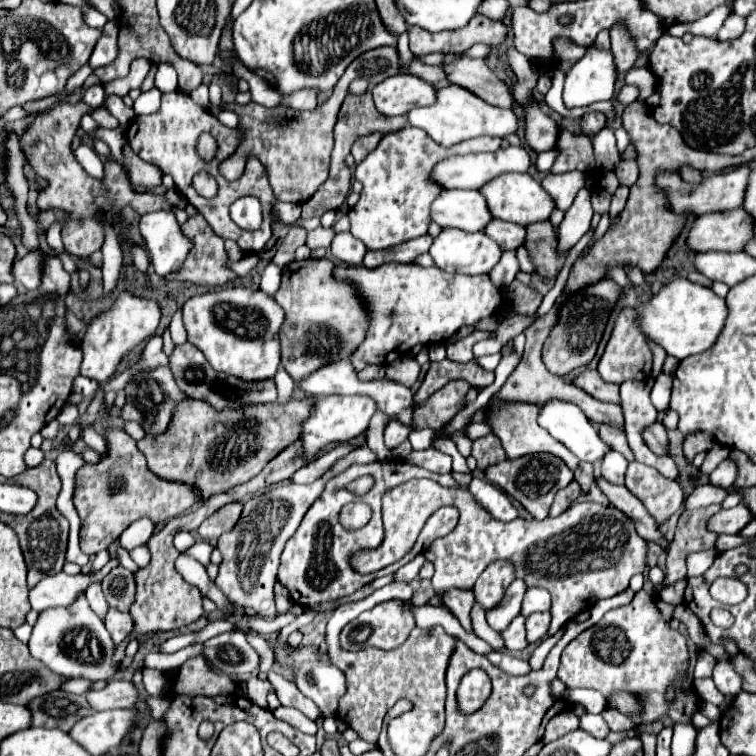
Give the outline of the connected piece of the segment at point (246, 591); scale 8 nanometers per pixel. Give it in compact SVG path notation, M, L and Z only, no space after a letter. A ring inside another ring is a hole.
M362 445L362 447L354 449L350 455L338 459L334 463L334 467L330 467L320 479L316 479L310 485L286 483L284 487L282 485L272 487L272 491L258 493L250 501L246 501L236 527L232 527L232 531L228 531L226 535L220 535L218 545L216 545L222 555L222 563L218 567L218 575L214 581L218 585L218 589L234 605L238 605L242 609L250 607L262 617L278 615L276 605L274 605L274 583L276 583L276 573L278 573L278 565L280 565L280 553L282 553L286 541L294 535L294 531L298 529L298 523L302 521L302 517L306 515L306 511L314 503L314 499L318 499L318 495L322 493L328 479L332 479L336 473L344 471L346 467L350 467L354 463L372 463L372 461L376 461L374 451L370 451L366 445ZM240 555L254 555L254 563L252 563L252 559L244 559Z

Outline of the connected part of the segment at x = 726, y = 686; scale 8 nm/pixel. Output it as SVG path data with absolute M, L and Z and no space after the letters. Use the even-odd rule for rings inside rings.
M724 659L724 661L716 663L716 667L714 667L714 683L716 683L718 691L724 693L724 695L736 695L740 691L742 679L734 671L730 659Z

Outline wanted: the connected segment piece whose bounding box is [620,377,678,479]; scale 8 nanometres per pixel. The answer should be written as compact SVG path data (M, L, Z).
M650 377L646 381L626 381L620 385L622 411L626 419L626 437L636 461L658 469L666 479L676 479L678 467L674 459L668 455L654 455L642 439L642 429L656 421L656 409L650 401L652 383L654 379Z

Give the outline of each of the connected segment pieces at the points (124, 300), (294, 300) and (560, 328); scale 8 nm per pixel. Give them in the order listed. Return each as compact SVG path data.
M122 293L116 299L114 309L98 315L86 327L86 335L84 335L84 341L82 341L84 361L82 361L82 367L80 367L80 375L96 379L98 383L108 381L116 373L116 367L120 365L122 357L128 355L132 347L140 345L144 339L154 335L158 323L160 323L160 307L154 301L134 297L132 293Z
M328 259L294 261L282 269L282 285L274 295L286 315L280 327L282 367L296 383L326 363L348 359L366 335L366 311L354 285L336 281L332 269L334 263Z
M606 277L594 285L588 285L580 291L570 293L564 299L564 303L558 309L558 323L550 331L550 335L544 343L544 349L542 349L542 361L550 373L564 377L570 371L584 367L594 359L596 347L602 339L602 329L606 327L608 315L610 315L612 307L616 305L616 301L620 299L620 295L622 295L620 285L616 285L612 279Z

